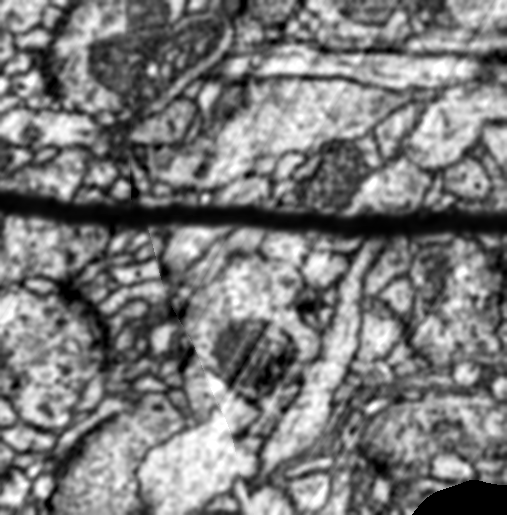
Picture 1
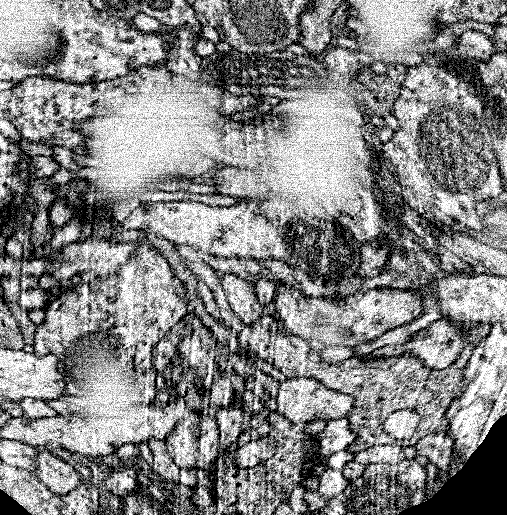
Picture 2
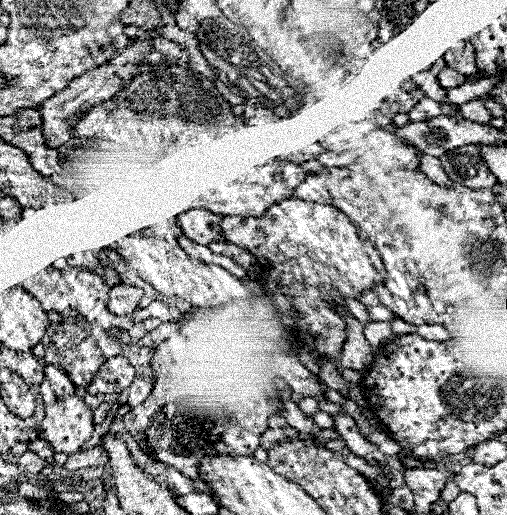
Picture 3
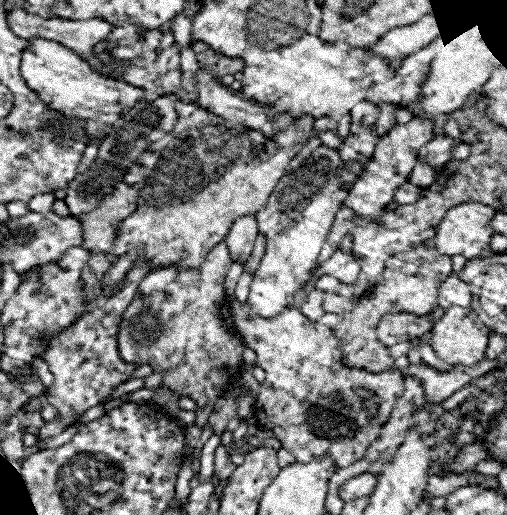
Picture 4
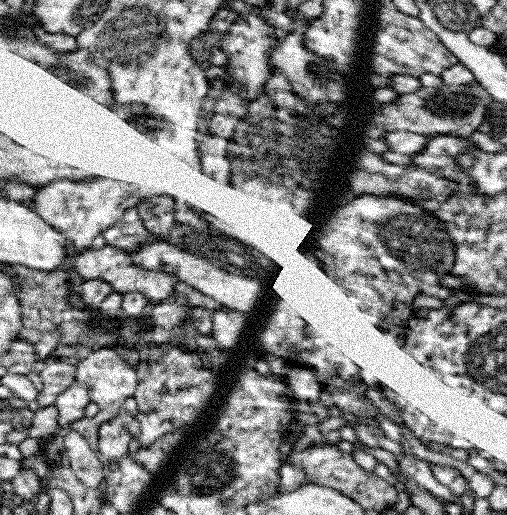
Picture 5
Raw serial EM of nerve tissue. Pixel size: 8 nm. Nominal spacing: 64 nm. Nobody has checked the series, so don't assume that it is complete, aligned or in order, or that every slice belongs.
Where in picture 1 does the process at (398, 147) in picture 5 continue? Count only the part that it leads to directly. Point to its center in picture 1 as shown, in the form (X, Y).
(121, 191)

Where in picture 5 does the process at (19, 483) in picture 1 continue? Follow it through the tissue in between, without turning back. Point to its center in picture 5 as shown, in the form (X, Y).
(499, 499)

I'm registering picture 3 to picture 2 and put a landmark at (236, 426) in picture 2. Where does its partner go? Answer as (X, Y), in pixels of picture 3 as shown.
(50, 388)

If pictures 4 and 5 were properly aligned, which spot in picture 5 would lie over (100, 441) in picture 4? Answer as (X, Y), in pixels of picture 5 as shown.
(471, 329)

